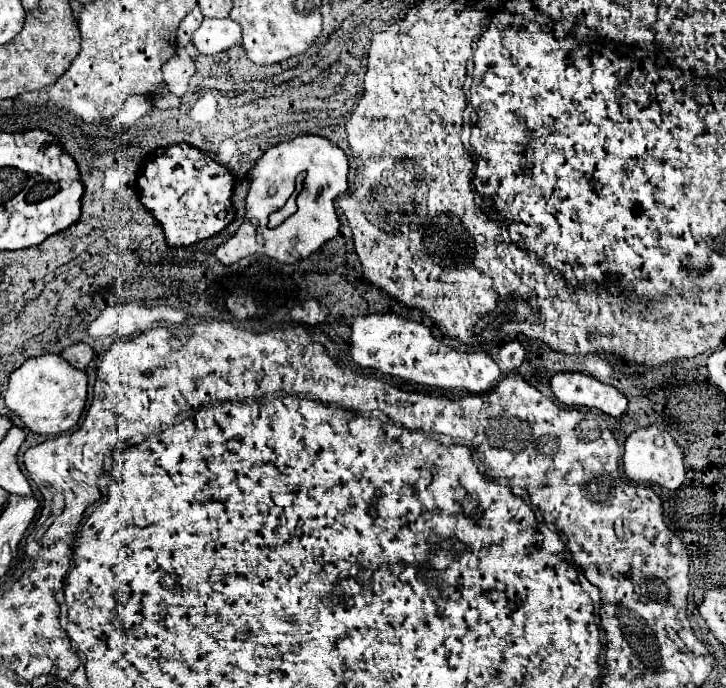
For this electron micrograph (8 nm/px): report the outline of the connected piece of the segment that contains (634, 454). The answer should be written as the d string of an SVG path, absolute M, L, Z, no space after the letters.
M654 426L640 428L626 438L622 468L624 468L624 474L632 482L650 482L650 484L656 484L656 486L662 486L662 488L668 488L668 490L680 488L680 484L686 478L682 448L674 442L674 438L668 432L660 432Z

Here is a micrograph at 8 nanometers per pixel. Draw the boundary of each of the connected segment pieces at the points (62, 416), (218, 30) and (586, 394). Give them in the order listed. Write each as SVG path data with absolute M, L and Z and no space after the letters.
M58 354L28 358L10 374L10 384L4 394L6 406L22 418L28 430L36 434L62 434L78 424L86 404L88 378L82 370L72 368Z
M204 18L200 28L192 36L192 44L200 54L216 54L238 46L242 42L240 24L232 18Z
M558 372L550 378L550 390L558 402L566 406L598 408L608 416L622 416L628 400L614 386L606 386L592 376L580 372Z

